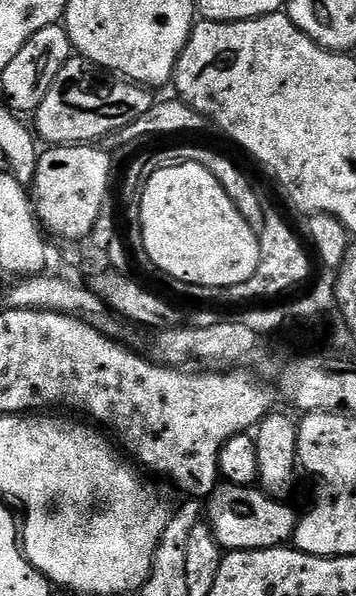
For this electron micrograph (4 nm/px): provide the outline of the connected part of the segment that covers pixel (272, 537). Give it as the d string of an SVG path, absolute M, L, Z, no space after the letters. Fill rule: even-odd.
M233 483L219 484L218 488L210 494L205 502L206 511L204 513L208 518L208 524L214 531L214 537L217 538L219 545L223 550L233 551L236 549L277 549L285 546L293 538L294 528L298 525L299 514L293 513L289 504L278 501L274 497L267 497L258 487L247 487Z

